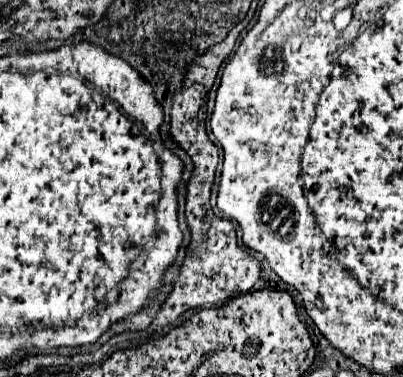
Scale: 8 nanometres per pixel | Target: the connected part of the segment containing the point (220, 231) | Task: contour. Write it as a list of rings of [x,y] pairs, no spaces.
[[[230,35],[222,45],[214,45],[208,53],[198,57],[190,67],[188,67],[188,77],[184,83],[182,93],[174,97],[174,109],[172,109],[172,119],[170,119],[170,135],[174,141],[180,143],[180,147],[192,157],[194,161],[194,175],[188,183],[188,197],[186,197],[186,219],[192,229],[192,241],[188,245],[186,261],[180,273],[180,279],[174,283],[174,289],[166,303],[162,305],[160,313],[152,321],[152,325],[142,333],[142,337],[152,337],[160,331],[164,331],[168,325],[174,325],[180,315],[186,311],[196,311],[200,307],[220,307],[232,299],[232,295],[248,293],[254,283],[260,279],[260,261],[244,253],[238,247],[236,241],[236,231],[234,225],[224,219],[214,215],[210,207],[210,191],[214,185],[214,175],[216,175],[216,165],[219,162],[218,147],[208,139],[206,127],[204,127],[204,117],[206,111],[202,105],[206,103],[206,95],[210,87],[214,85],[216,73],[220,71],[220,65],[224,59],[230,55],[234,47],[234,35]]]

